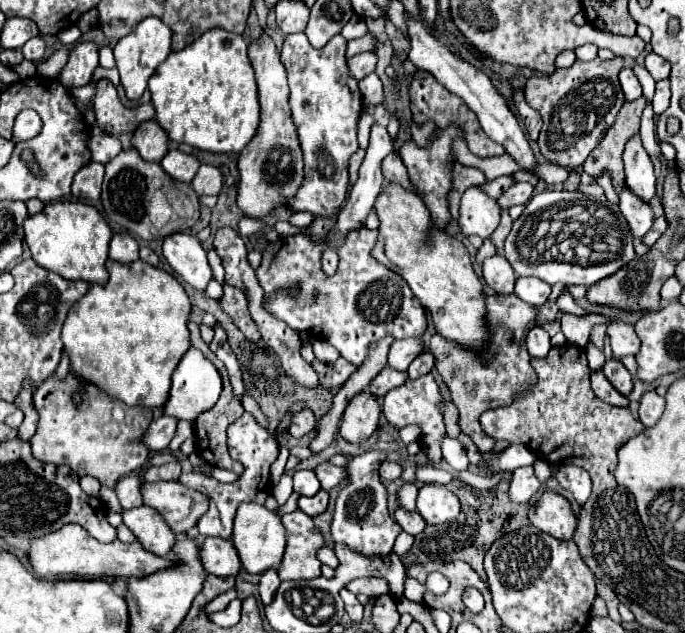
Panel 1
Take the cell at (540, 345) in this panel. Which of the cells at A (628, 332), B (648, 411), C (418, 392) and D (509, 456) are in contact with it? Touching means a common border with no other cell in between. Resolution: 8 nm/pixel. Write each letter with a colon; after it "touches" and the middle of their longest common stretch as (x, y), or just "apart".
A: apart
B: apart
C: apart
D: apart

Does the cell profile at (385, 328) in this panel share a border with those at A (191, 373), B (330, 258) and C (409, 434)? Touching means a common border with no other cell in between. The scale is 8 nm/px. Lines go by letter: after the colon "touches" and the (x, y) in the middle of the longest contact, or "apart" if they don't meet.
A: apart
B: touches (337, 261)
C: apart

